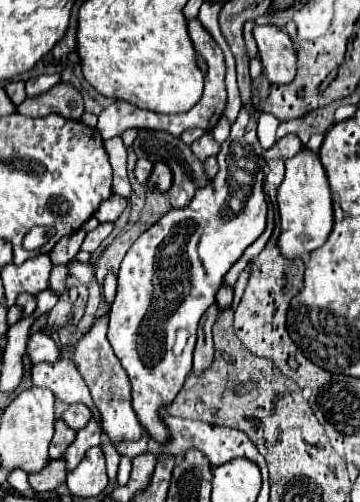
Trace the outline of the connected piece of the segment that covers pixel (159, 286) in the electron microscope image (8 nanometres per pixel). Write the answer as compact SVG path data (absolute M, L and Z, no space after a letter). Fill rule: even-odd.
M250 102L242 106L238 118L232 124L230 136L222 142L218 152L218 174L208 186L198 188L192 202L186 208L170 210L154 226L150 226L128 250L118 272L118 292L110 308L108 340L114 354L122 362L132 384L132 406L140 424L152 434L152 438L168 440L168 428L160 420L160 408L170 404L180 392L188 372L192 370L192 352L196 344L196 330L206 308L216 300L216 292L224 280L224 274L244 254L244 250L264 232L266 226L266 198L264 198L264 150L256 138L256 122L260 110ZM186 328L190 332L188 344L182 354L174 354L176 330Z

